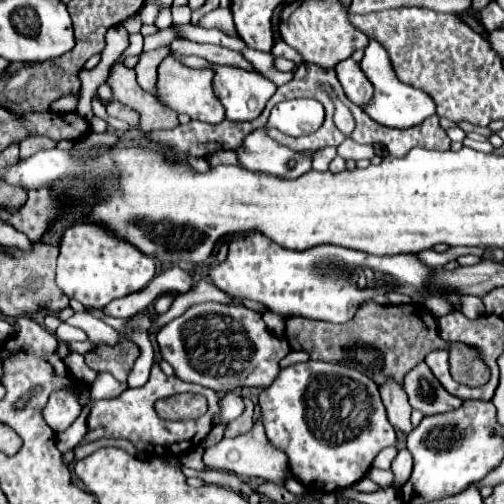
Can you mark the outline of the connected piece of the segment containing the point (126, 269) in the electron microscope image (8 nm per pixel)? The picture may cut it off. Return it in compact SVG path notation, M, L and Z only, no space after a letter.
M82 223L68 227L62 235L56 283L70 299L80 301L84 307L102 309L118 297L126 297L134 291L140 291L148 285L154 273L154 259L142 255L136 245L130 247L126 239L118 239L114 231L106 231L106 227Z

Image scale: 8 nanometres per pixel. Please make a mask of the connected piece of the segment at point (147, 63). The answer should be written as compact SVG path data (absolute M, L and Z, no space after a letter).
M160 47L154 51L142 51L138 55L138 63L134 67L136 75L138 75L138 83L142 85L142 89L154 93L154 83L156 83L156 69L160 65L160 61L168 55L168 47Z

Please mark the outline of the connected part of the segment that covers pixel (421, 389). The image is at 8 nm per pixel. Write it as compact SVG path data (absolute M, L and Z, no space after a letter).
M418 363L412 371L404 377L404 391L408 393L410 405L424 415L436 415L444 411L452 411L462 405L462 399L450 395L438 379L432 375L432 371L426 367L426 363Z

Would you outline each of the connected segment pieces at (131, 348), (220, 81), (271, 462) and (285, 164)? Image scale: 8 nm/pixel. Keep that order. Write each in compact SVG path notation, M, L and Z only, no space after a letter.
M120 333L120 343L118 345L106 345L106 343L98 343L92 351L88 351L84 355L86 365L94 371L106 371L110 375L114 375L118 381L126 381L128 373L134 367L136 357L140 355L140 349L136 343L130 341L130 337Z
M174 51L170 55L188 67L206 67L206 69L214 71L214 93L218 95L220 103L224 105L226 117L230 121L252 121L252 119L256 119L264 111L266 101L276 93L276 85L256 71L244 71L238 67L222 67L222 65L208 63L200 57L182 57L182 55L176 55Z
M258 417L254 421L254 427L250 429L250 433L238 435L234 439L226 439L224 437L218 445L208 447L204 451L204 463L206 463L208 469L232 471L238 477L260 477L260 479L276 483L280 487L286 483L286 479L290 475L290 469L288 469L288 463L286 463L286 455L282 455L282 451L278 451L278 447L274 447L266 439L266 433L264 433L264 427L262 427L262 417Z
M264 131L250 133L244 147L236 153L246 169L278 179L293 179L311 170L311 158L302 159L296 151L278 145Z

